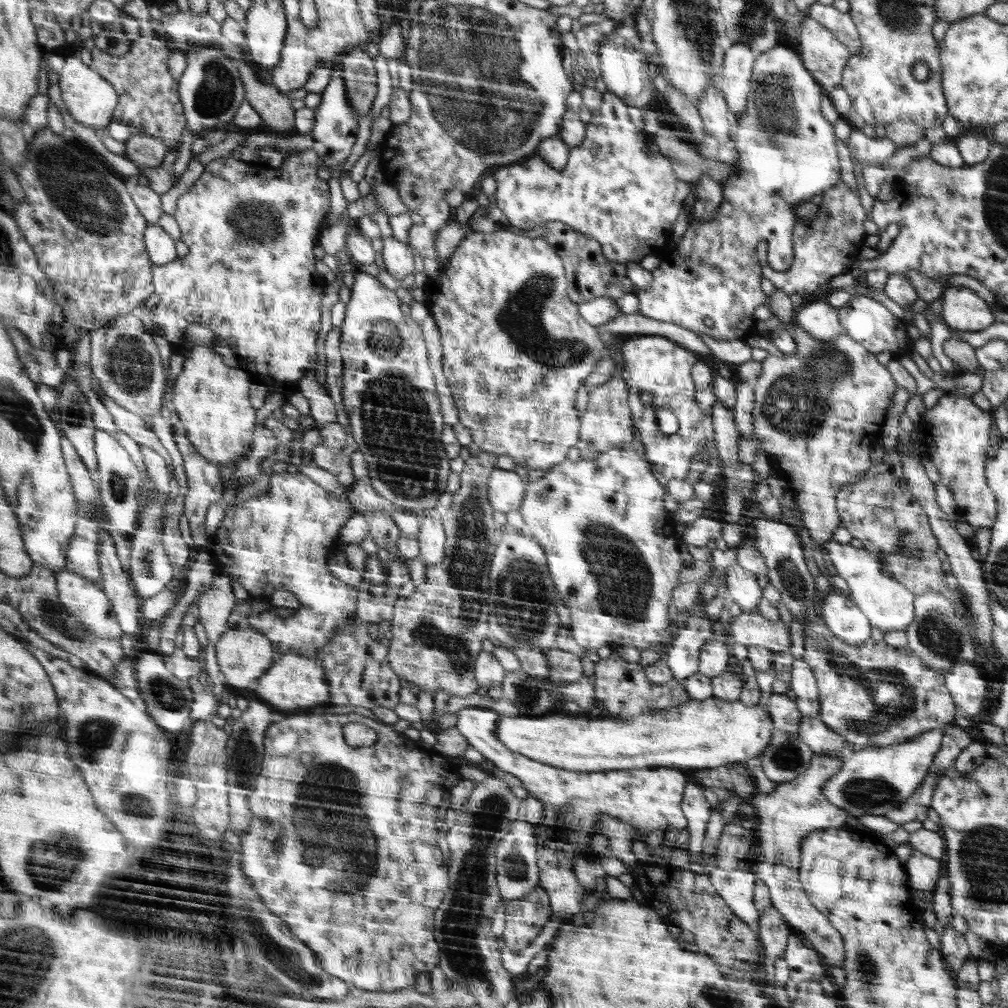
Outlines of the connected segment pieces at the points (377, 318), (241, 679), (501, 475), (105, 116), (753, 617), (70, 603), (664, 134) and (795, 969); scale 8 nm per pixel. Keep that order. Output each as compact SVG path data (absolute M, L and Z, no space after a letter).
M356 269L340 330L344 363L341 404L346 407L350 420L352 445L364 453L369 466L368 482L394 506L422 517L426 510L436 506L438 496L446 488L446 476L450 474L450 460L441 439L448 420L444 420L444 400L440 400L440 376L436 376L436 364L432 364L432 344L428 344L424 324L414 322L412 316L404 312L400 292L388 288L379 275L372 276Z
M247 624L236 625L235 629L223 635L222 640L216 645L218 663L221 672L230 686L248 688L248 684L258 682L272 664L272 645L270 639Z
M496 468L488 482L489 500L496 512L519 510L527 492L527 481L515 471Z
M74 54L66 58L66 64L61 70L60 82L63 98L68 106L69 112L76 121L96 129L110 127L115 122L114 112L120 102L120 94L111 81L104 79L91 65L84 64L80 54Z
M743 611L730 622L728 635L735 644L762 646L773 654L790 649L789 628L784 622L770 622L759 611Z
M69 570L62 571L59 576L60 598L68 607L73 616L88 629L92 634L97 634L102 638L112 640L122 640L124 630L121 628L118 613L112 599L107 594L102 583L96 583L96 580L90 580L76 572Z
M675 129L658 131L653 140L659 145L660 152L671 160L675 176L681 181L698 183L702 175L711 176L716 182L728 183L733 173L733 166L705 159L698 154L698 149L691 145L686 138L679 137Z
M792 932L783 954L788 963L789 980L796 985L807 980L822 980L828 975L822 956L798 933Z

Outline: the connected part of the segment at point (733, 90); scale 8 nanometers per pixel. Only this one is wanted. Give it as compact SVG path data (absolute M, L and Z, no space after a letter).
M736 43L725 50L720 71L720 90L728 110L740 120L748 108L748 94L755 61L754 51L748 43Z

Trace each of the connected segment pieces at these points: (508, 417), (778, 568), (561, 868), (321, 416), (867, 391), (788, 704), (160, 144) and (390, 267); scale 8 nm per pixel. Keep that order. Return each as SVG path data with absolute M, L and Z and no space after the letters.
M500 230L492 233L472 232L460 241L450 259L441 265L436 277L430 277L422 286L426 300L423 302L439 328L443 348L443 373L459 412L459 422L471 430L472 440L482 451L494 453L496 456L510 456L518 466L526 470L547 471L566 460L568 450L579 442L578 412L576 412L576 390L583 380L592 374L603 360L606 345L600 339L600 332L580 316L578 304L572 302L566 294L567 282L563 260L556 250L544 239L529 237L526 233L515 230Z
M716 397L711 407L711 416L714 416L716 444L718 444L720 460L723 460L723 478L728 490L739 490L743 496L743 514L750 520L751 543L761 552L762 558L768 567L766 576L768 583L774 586L780 593L786 608L790 610L792 618L799 620L804 633L803 661L810 667L817 684L819 696L819 719L829 726L838 735L844 737L849 752L859 751L866 747L888 747L904 744L917 738L929 730L938 730L945 726L951 726L959 721L959 715L955 711L954 698L950 689L946 687L946 676L938 670L932 670L928 665L922 664L922 659L916 656L907 647L893 647L883 641L876 642L873 639L860 644L848 644L836 637L832 630L828 629L827 622L821 616L820 607L816 608L814 598L816 596L815 578L808 573L805 558L800 550L800 542L796 532L786 523L760 515L754 505L754 492L756 487L755 474L749 464L742 463L738 459L739 432L735 427L733 410Z
M466 708L454 713L457 716L457 723L454 724L460 734L475 748L483 754L486 759L491 760L495 766L504 772L514 774L526 792L542 802L542 822L532 825L537 843L537 865L539 866L539 886L546 890L550 897L551 917L572 918L576 913L586 913L592 910L596 904L590 900L590 892L578 882L574 874L576 859L581 856L591 856L590 835L594 822L599 819L600 814L608 814L622 822L627 822L636 828L648 828L648 830L666 830L675 828L682 830L686 824L686 816L682 809L684 791L687 790L690 770L682 770L674 767L646 767L642 769L613 770L600 772L574 772L570 769L556 768L554 765L544 764L542 761L532 760L530 757L514 752L498 740L497 722L499 714L484 708Z
M314 372L299 380L295 389L309 400L309 414L318 428L336 421L336 403L332 401L326 386L321 386L316 381Z
M797 322L790 330L797 342L797 352L782 358L768 354L760 363L759 377L754 381L753 434L770 456L782 460L790 473L787 486L795 495L801 512L801 522L811 539L820 545L832 539L842 521L838 511L838 492L843 484L858 480L871 467L870 452L876 450L875 441L882 434L888 406L898 388L892 371L879 364L876 354L852 340L845 331L830 342L820 342L810 336Z
M772 693L767 707L776 729L790 736L798 736L801 714L795 702L792 702L785 694Z
M146 132L136 134L125 142L126 155L132 163L140 167L162 167L166 154L170 154L172 147L168 147L160 138Z
M394 235L382 238L382 256L386 270L396 279L403 279L414 272L414 260L410 250L404 242L396 239Z

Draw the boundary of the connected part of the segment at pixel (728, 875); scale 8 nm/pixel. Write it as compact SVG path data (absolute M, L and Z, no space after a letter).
M717 867L708 874L715 891L719 893L734 912L758 932L758 910L752 902L754 892L754 874L736 868Z

